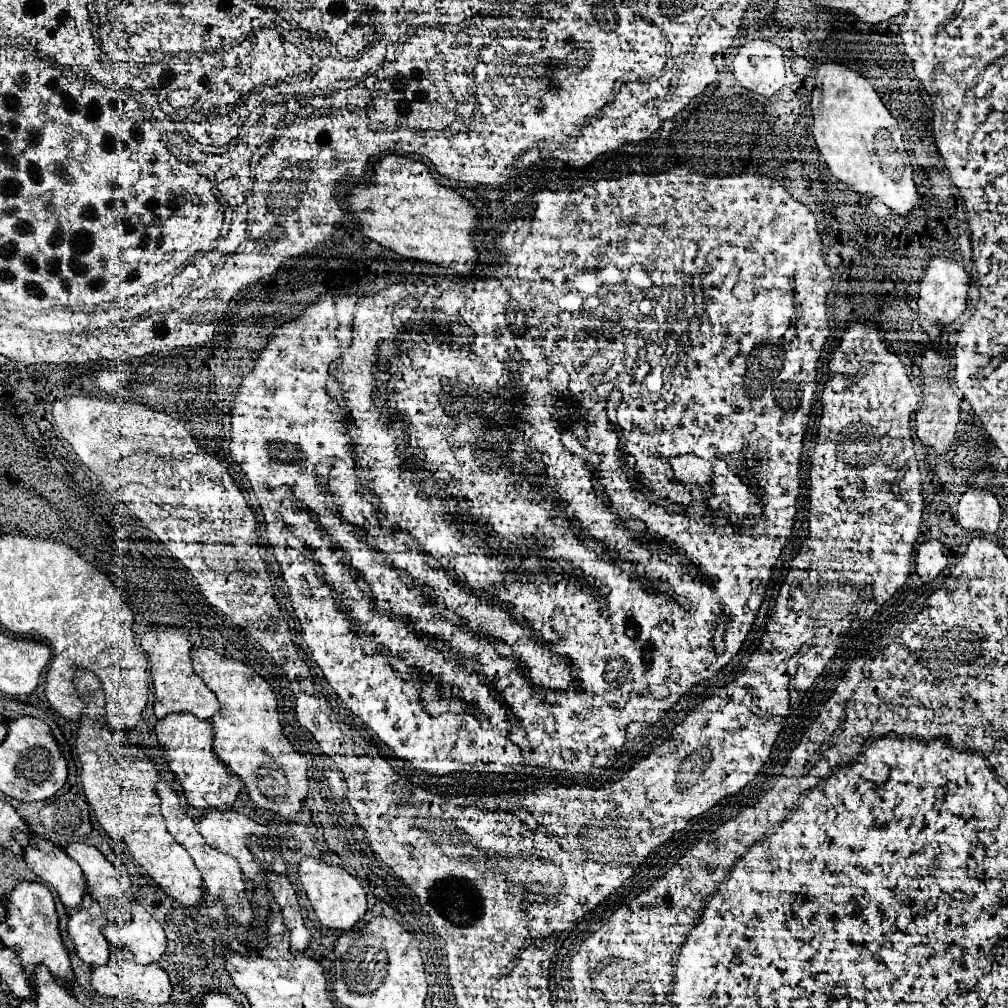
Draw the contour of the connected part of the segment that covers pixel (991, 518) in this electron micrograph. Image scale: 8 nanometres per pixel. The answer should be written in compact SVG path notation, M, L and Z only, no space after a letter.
M971 489L961 495L957 509L959 525L969 533L995 533L1002 519L997 497L987 489Z

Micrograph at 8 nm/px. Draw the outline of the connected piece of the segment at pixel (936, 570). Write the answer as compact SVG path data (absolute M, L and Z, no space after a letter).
M927 541L919 545L917 549L917 561L915 561L915 571L921 579L933 581L947 565L945 557L945 545L939 541Z

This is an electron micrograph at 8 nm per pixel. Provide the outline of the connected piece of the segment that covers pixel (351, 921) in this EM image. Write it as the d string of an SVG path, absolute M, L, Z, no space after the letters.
M303 857L299 861L299 877L303 883L303 889L317 913L317 919L321 925L331 929L351 929L367 911L367 895L357 879L345 869L335 869L335 865L329 865L325 861Z

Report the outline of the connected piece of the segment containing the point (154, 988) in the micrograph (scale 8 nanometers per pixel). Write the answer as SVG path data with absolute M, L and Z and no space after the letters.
M109 941L109 951L111 951L111 961L105 967L103 965L95 967L93 975L91 975L91 987L99 995L113 997L113 999L133 999L133 1001L141 1001L141 1003L171 999L173 989L171 989L169 975L159 965L137 965L135 959L131 957L131 953L127 951L127 947L117 947L111 941Z

